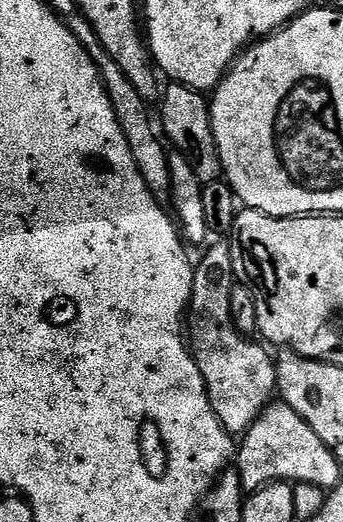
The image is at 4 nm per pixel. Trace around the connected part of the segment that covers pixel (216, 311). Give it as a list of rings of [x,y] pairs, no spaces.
[[[228,241],[215,242],[204,251],[206,254],[201,259],[196,259],[193,267],[187,345],[203,376],[211,408],[215,416],[219,416],[222,428],[230,436],[244,436],[278,393],[277,364],[274,355],[269,355],[260,341],[239,332],[231,312],[231,292],[235,285],[233,248]]]

